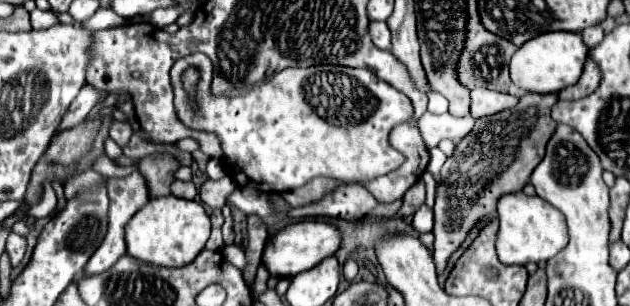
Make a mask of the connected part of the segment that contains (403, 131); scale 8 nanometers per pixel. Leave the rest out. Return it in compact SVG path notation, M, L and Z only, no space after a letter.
M415 123L395 127L395 131L391 131L391 145L395 149L399 149L407 161L399 169L363 183L365 189L371 191L371 195L379 203L391 203L395 199L401 199L405 195L405 191L415 181L421 179L421 175L425 173L427 163L429 163L427 147L419 135Z

